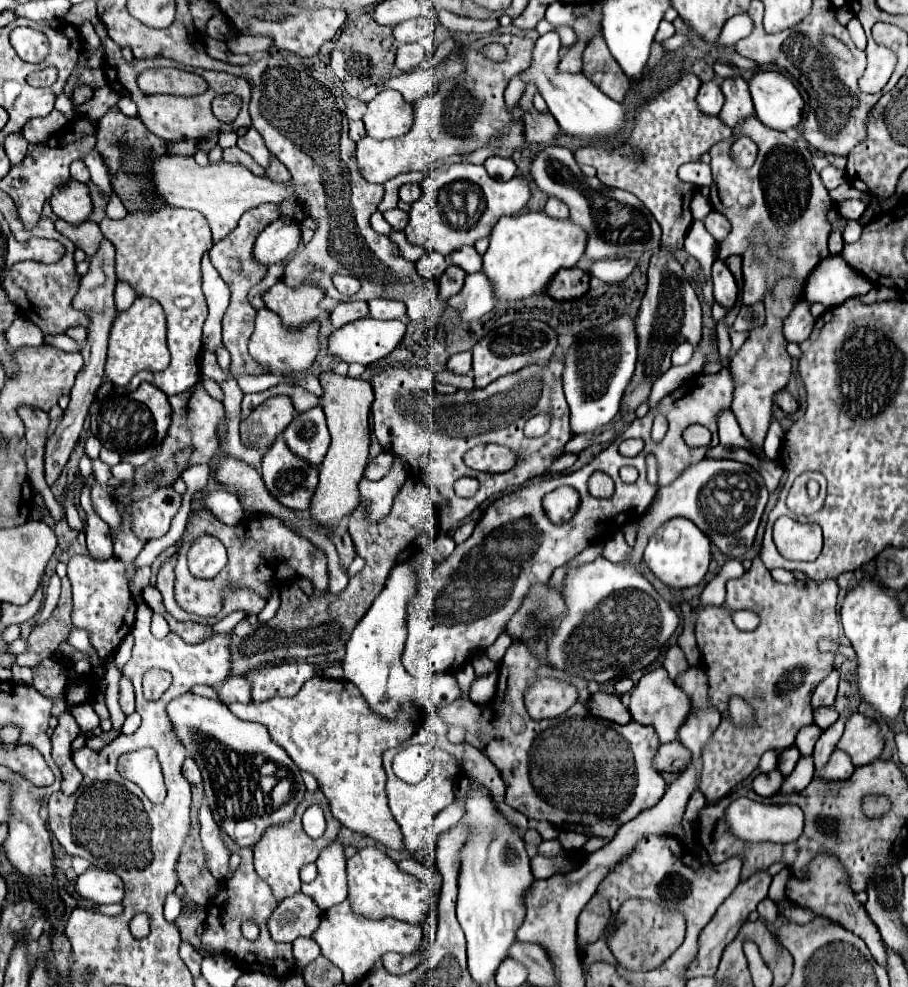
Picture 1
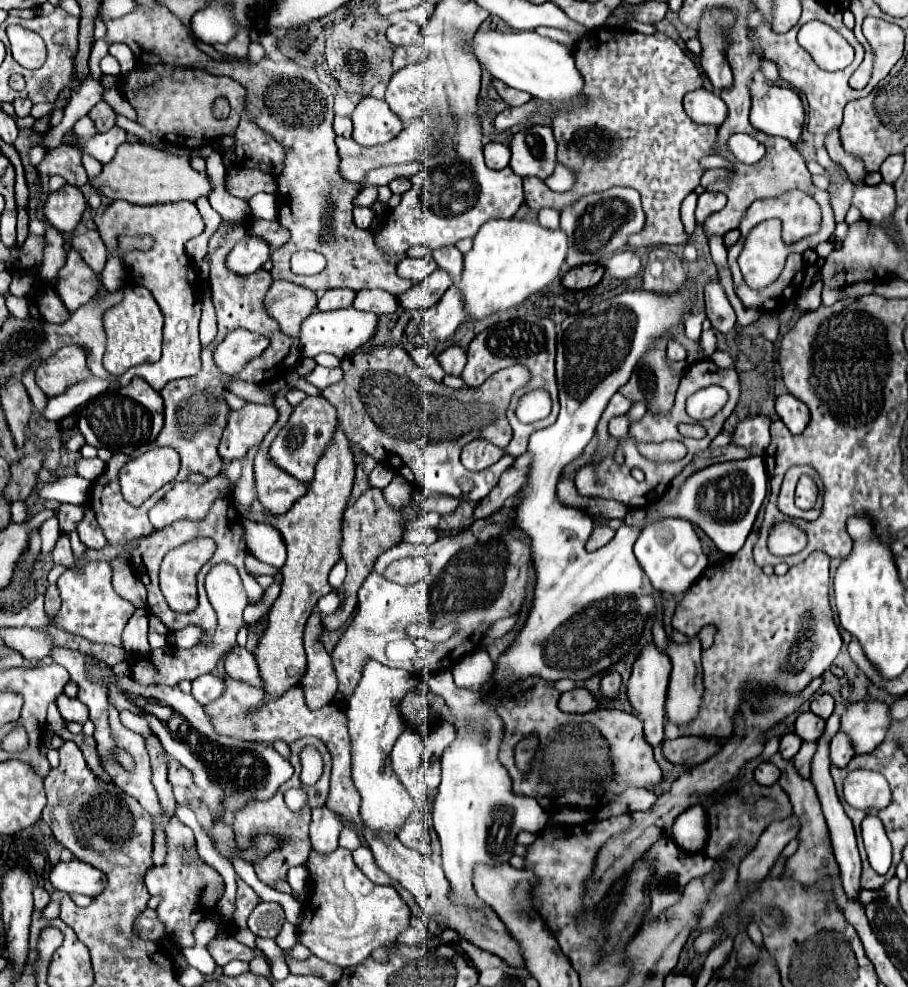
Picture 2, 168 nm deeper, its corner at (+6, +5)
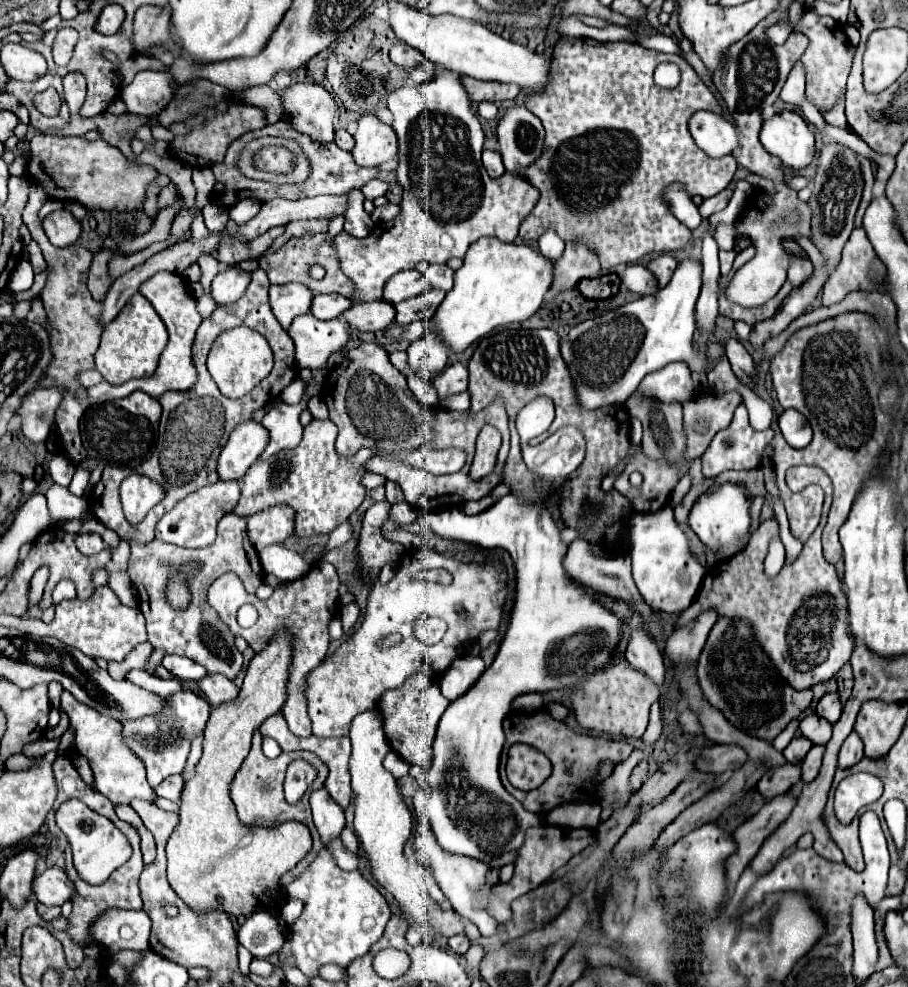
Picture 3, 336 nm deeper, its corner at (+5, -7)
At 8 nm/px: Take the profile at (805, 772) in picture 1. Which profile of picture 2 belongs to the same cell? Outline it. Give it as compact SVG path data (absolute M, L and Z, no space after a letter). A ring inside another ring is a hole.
M803 742L799 754L793 758L793 766L803 778L809 778L809 768L811 768L813 754L815 754L815 742Z

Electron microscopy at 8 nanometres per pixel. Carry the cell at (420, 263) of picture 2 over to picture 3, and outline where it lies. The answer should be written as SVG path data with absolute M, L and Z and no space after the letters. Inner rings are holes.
M418 270L398 272L384 284L384 300L390 304L398 304L402 300L422 294L426 288L426 278Z

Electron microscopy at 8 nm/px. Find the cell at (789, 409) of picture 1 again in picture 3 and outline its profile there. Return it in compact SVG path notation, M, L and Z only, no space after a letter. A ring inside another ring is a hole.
M784 410L784 414L778 418L782 436L792 448L804 448L812 440L812 428L808 420L796 412L796 410Z

